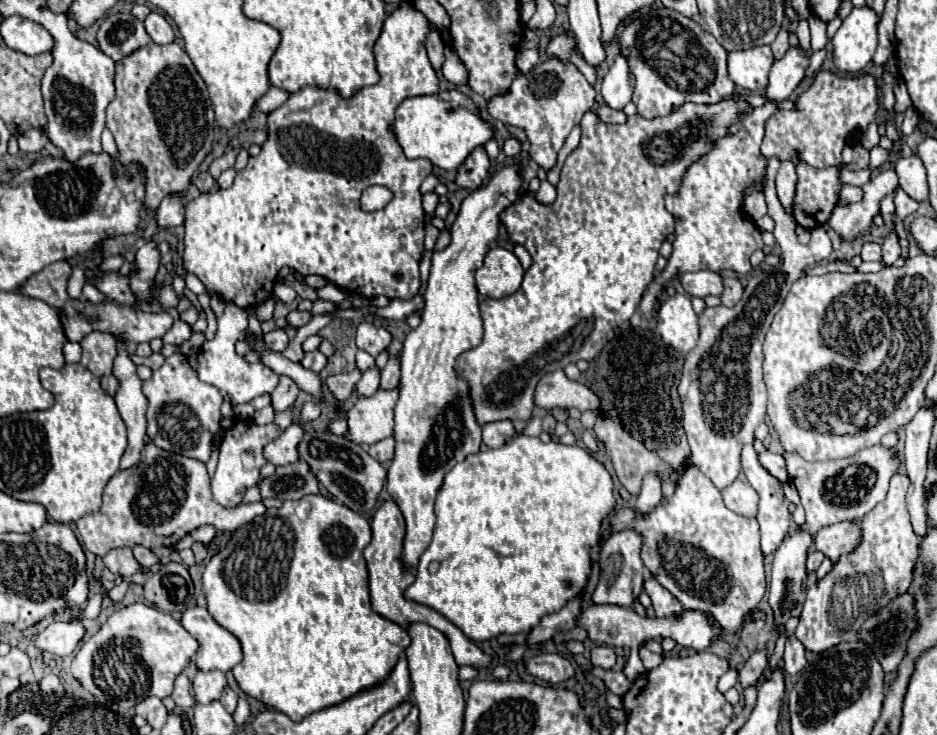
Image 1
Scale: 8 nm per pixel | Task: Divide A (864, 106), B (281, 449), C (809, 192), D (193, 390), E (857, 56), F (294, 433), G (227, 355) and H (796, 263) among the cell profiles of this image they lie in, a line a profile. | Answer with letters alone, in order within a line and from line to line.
A
B F
C
D
E
G
H

